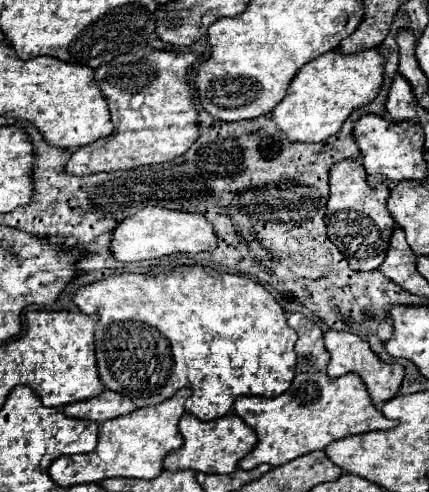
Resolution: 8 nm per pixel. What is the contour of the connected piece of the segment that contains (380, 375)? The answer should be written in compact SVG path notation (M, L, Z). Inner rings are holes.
M328 330L324 334L324 346L326 350L330 352L330 364L328 364L328 376L330 378L338 378L342 374L348 374L348 372L354 372L362 378L364 386L366 386L366 392L372 400L374 406L380 406L384 404L386 400L394 398L398 388L400 388L400 382L404 378L404 368L400 364L386 364L382 362L368 346L366 340L362 340L360 336L352 334L352 332L336 332L336 330Z

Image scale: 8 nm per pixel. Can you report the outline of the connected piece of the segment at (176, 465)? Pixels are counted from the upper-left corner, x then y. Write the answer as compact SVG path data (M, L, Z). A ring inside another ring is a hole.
M184 414L180 418L178 428L184 438L184 444L182 448L170 452L164 458L162 464L166 470L196 470L206 474L230 474L236 470L238 460L244 458L256 444L256 434L236 414L226 414L210 422L202 422L192 414Z

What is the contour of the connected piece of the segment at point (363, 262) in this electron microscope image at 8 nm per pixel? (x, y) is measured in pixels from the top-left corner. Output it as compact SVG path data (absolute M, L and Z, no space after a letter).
M342 160L330 170L330 198L326 204L326 228L328 238L348 258L352 270L376 270L388 250L388 240L394 230L394 220L386 210L386 198L390 190L386 186L370 188L362 160Z

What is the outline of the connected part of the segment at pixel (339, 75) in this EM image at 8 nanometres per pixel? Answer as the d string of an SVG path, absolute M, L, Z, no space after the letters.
M374 48L350 56L330 50L298 70L286 96L270 112L270 120L288 136L288 140L322 142L342 128L352 110L376 98L382 86L382 72L382 56L378 56Z

